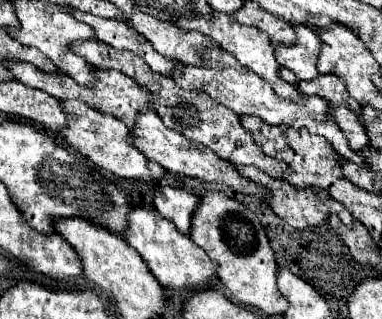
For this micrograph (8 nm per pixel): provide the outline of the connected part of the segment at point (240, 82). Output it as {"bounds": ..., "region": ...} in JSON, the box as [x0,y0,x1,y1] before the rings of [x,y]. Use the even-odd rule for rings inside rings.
{"bounds":[171,47,365,163],"region":[[[205,47],[205,51],[201,51],[203,55],[203,65],[179,65],[173,73],[171,79],[177,85],[183,85],[183,89],[203,89],[209,97],[213,97],[215,101],[219,101],[221,105],[233,109],[237,115],[255,115],[271,125],[291,125],[295,129],[309,129],[311,133],[319,133],[323,135],[333,149],[343,155],[345,159],[353,161],[353,163],[365,163],[349,145],[347,139],[343,137],[343,131],[335,125],[335,121],[331,121],[331,117],[327,117],[327,103],[323,103],[321,97],[309,97],[305,95],[303,101],[293,101],[293,99],[283,99],[279,97],[271,85],[267,85],[267,81],[263,81],[261,77],[255,77],[255,73],[241,69],[237,61],[231,61],[231,57],[225,57],[223,51],[219,49],[211,49]]]}

